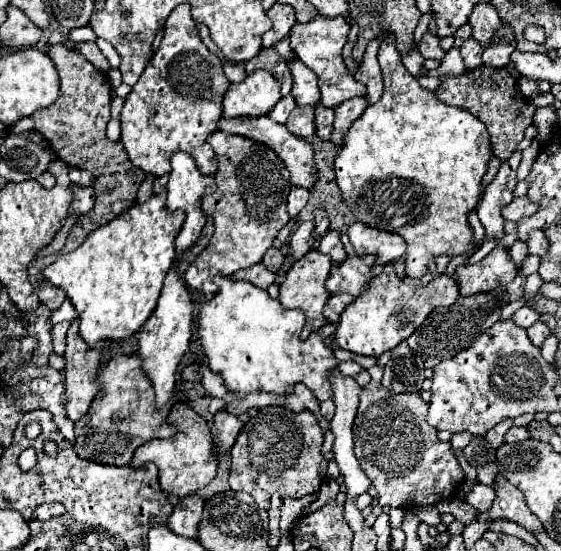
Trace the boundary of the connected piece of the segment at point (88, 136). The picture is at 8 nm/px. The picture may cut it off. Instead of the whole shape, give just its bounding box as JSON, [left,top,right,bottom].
[31,44,145,246]

